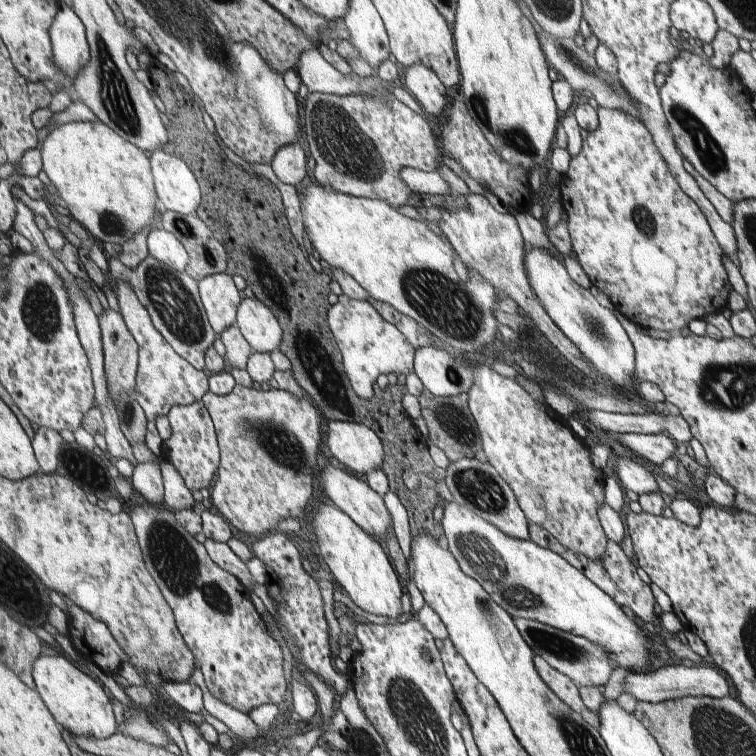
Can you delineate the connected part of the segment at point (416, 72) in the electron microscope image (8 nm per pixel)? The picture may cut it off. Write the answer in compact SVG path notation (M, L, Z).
M411 64L404 72L405 87L424 112L435 119L446 108L444 83L424 64Z

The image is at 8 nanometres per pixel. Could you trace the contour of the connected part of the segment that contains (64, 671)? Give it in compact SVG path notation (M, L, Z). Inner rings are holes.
M39 656L33 662L34 688L43 697L55 719L64 725L67 732L76 737L107 739L116 732L116 720L112 714L112 704L106 698L100 684L90 675L84 674L76 664L62 656Z

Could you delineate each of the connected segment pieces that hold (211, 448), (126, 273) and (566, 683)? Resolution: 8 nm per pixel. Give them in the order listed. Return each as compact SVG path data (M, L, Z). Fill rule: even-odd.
M202 401L186 406L174 405L169 410L167 417L171 424L172 434L169 439L163 441L165 457L174 465L174 468L177 468L190 492L202 490L202 488L210 490L219 465L220 451L215 426L206 405Z
M148 255L138 266L130 268L117 257L108 257L113 284L124 281L131 286L142 306L150 315L154 328L166 342L196 370L204 370L205 354L216 340L199 292L199 283L188 272L180 272Z
M535 656L535 667L539 671L539 675L543 677L544 682L563 700L570 708L583 716L589 723L598 721L598 713L589 711L580 699L579 686L571 679L571 677L558 672L552 668L548 661L541 656Z

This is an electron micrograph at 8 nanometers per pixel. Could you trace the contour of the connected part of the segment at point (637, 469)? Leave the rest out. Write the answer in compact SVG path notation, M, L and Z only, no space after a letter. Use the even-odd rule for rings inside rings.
M618 456L616 460L613 460L613 464L616 465L615 476L622 482L622 488L632 490L639 495L660 493L658 484L654 479L655 476L644 467L644 464L626 456Z

